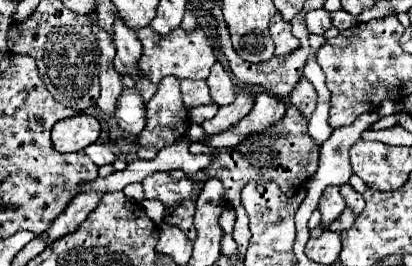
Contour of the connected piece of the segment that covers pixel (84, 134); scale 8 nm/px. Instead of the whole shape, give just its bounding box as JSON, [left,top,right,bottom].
[52,113,100,153]

